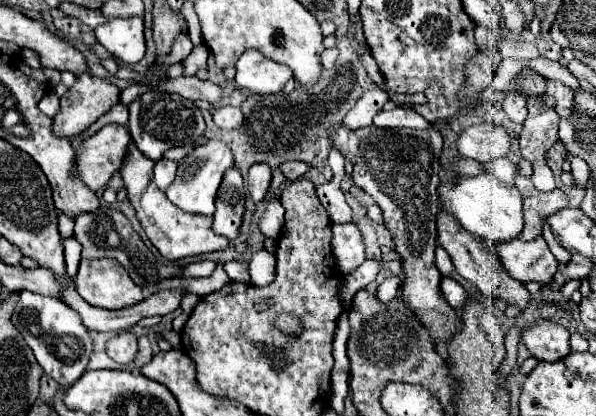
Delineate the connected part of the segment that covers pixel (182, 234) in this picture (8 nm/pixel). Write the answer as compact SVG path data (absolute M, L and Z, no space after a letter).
M130 142L126 160L118 172L128 190L128 200L134 206L136 216L138 216L146 236L158 248L158 252L166 260L178 260L178 258L186 258L186 256L198 256L198 254L228 248L230 240L212 232L212 216L188 214L188 212L180 210L178 206L172 206L172 202L160 190L156 190L156 184L152 182L152 168L154 168L154 162L150 158L144 158L144 154L140 154L136 144Z

